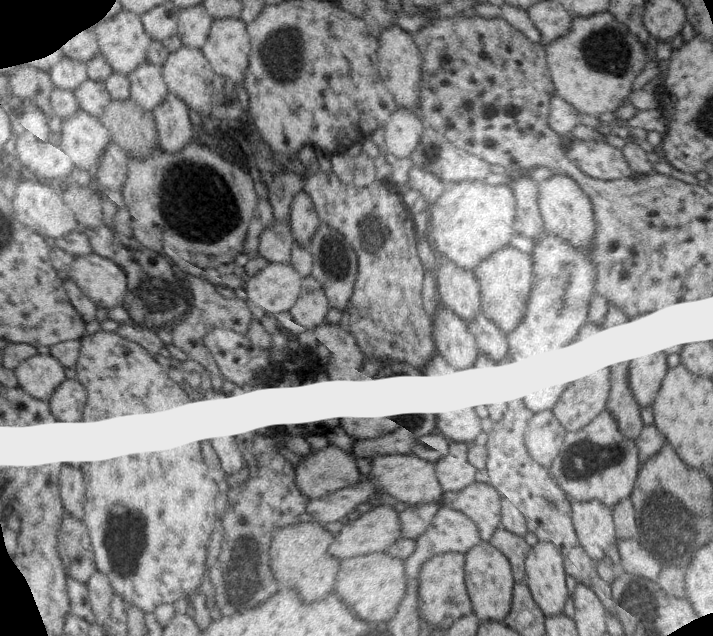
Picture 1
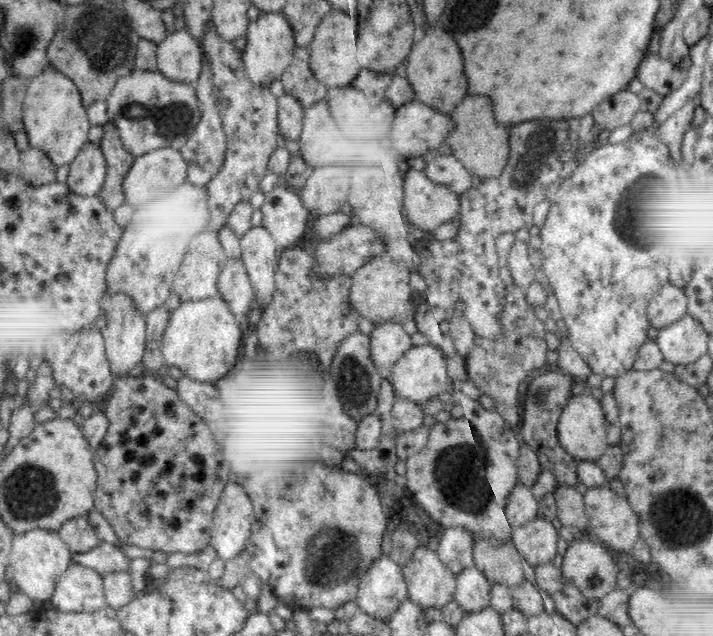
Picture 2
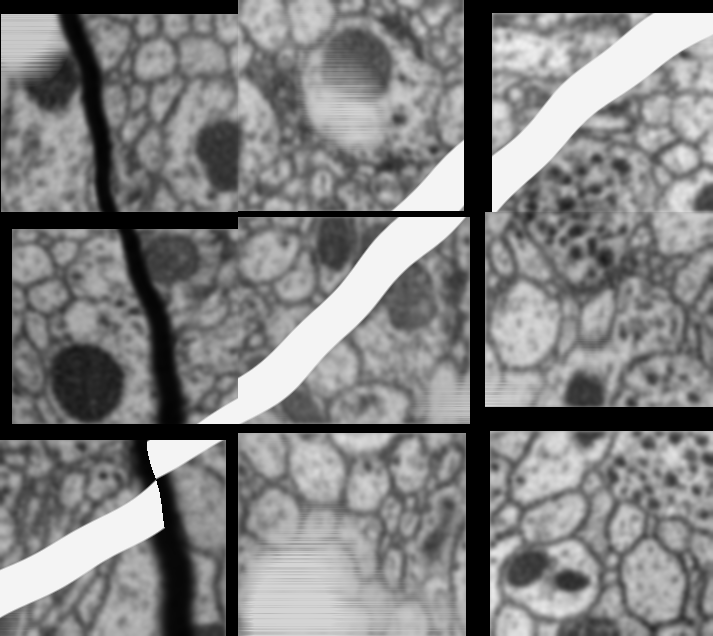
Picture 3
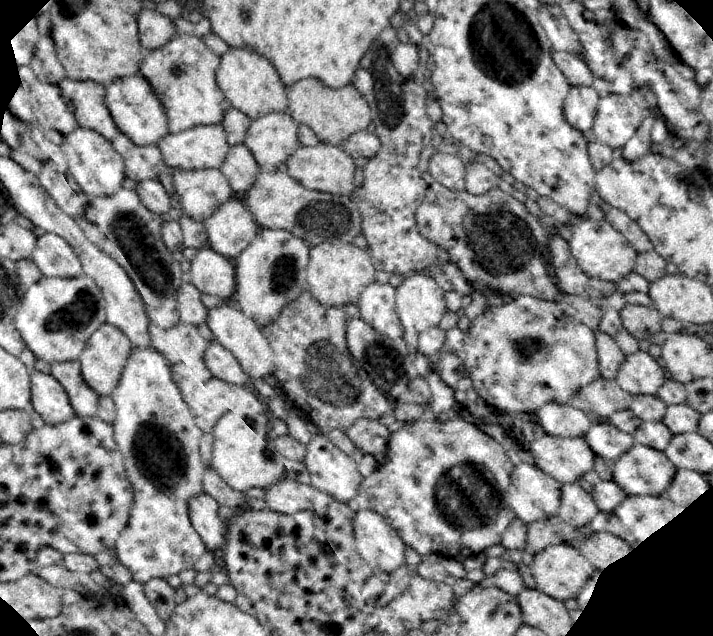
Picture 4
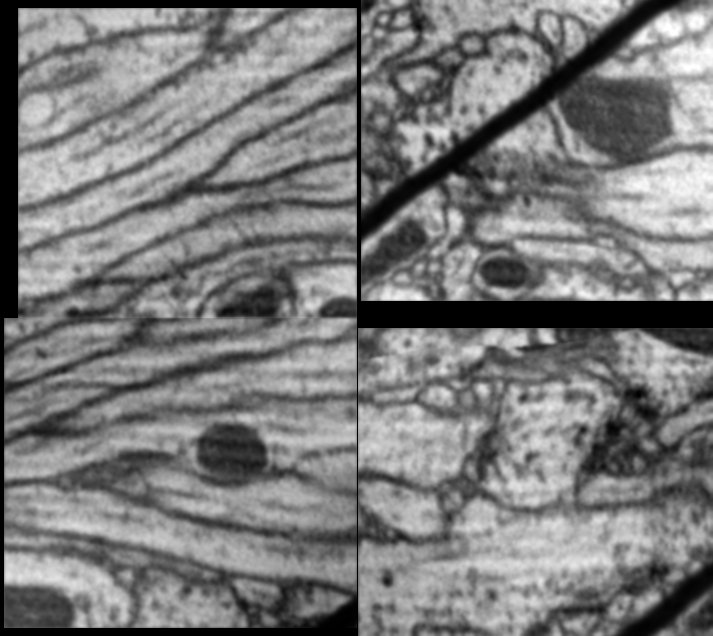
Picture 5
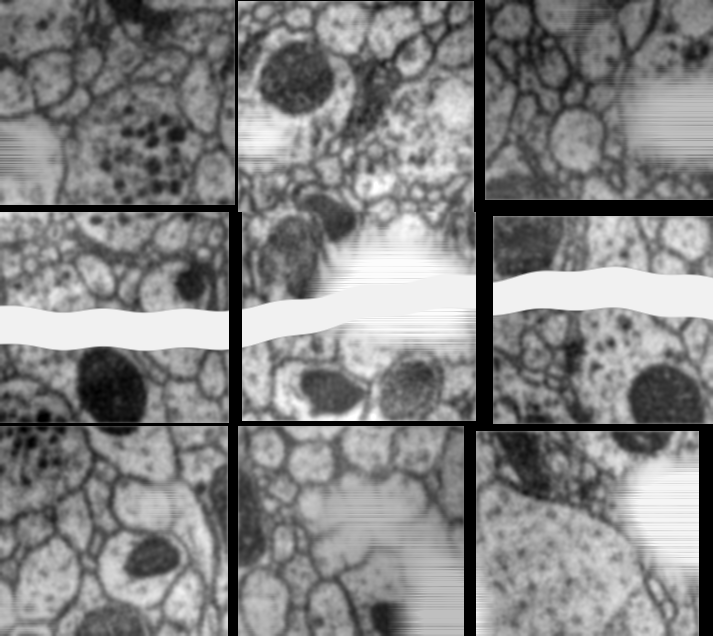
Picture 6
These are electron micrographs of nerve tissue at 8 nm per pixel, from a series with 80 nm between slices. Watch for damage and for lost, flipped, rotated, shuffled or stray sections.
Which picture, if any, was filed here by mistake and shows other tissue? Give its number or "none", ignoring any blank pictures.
5

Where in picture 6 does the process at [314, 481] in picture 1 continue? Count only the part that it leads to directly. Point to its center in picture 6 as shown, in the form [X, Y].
[419, 445]

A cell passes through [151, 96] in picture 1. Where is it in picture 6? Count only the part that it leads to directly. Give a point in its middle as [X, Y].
[431, 7]

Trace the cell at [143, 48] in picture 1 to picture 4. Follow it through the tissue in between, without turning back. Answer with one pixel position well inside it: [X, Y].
[640, 471]

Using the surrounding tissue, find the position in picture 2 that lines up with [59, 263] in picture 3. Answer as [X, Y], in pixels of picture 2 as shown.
[649, 344]

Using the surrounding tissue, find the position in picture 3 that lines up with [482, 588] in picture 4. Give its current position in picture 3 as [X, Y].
[415, 0]

